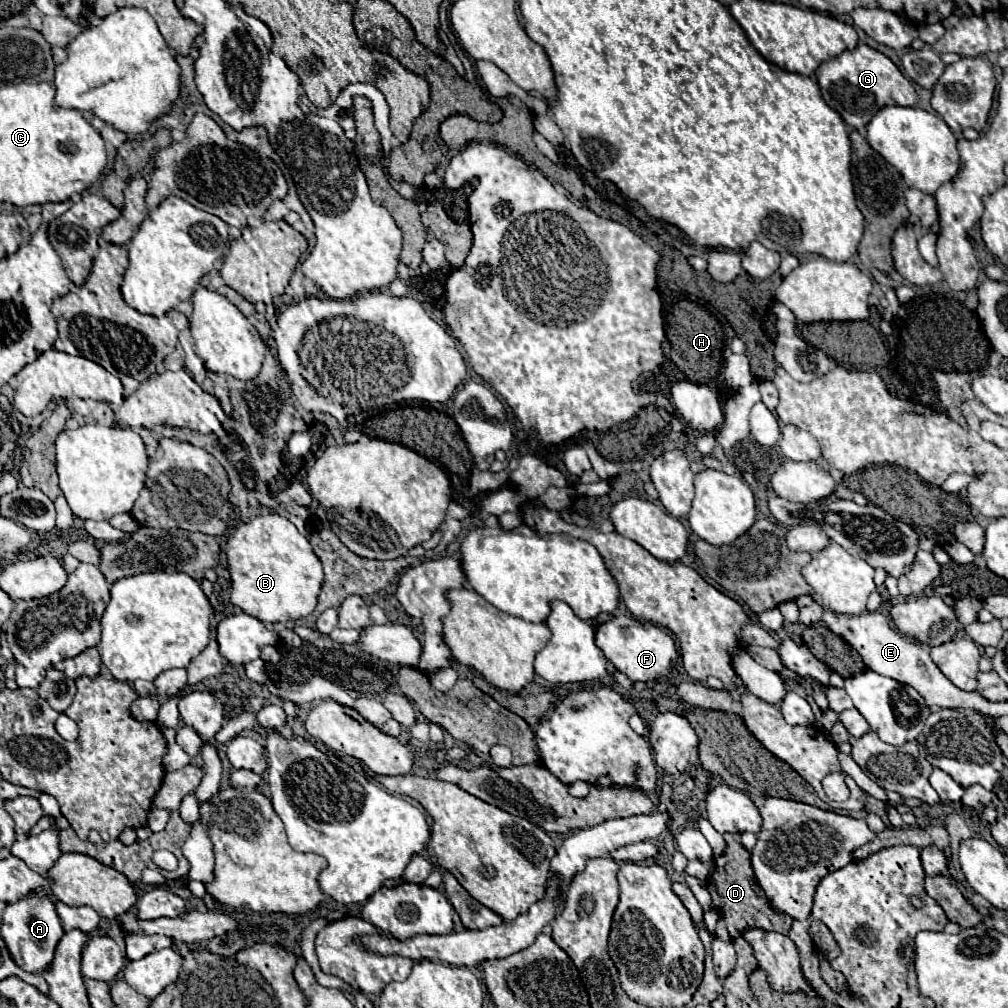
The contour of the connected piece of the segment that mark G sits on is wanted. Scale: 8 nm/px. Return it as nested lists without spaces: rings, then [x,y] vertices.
[[[858,44],[854,50],[846,50],[840,56],[820,64],[816,70],[816,80],[822,88],[826,104],[832,106],[844,118],[844,122],[854,128],[866,126],[882,106],[914,106],[918,100],[912,82],[898,70],[898,66],[882,52],[866,44]]]

